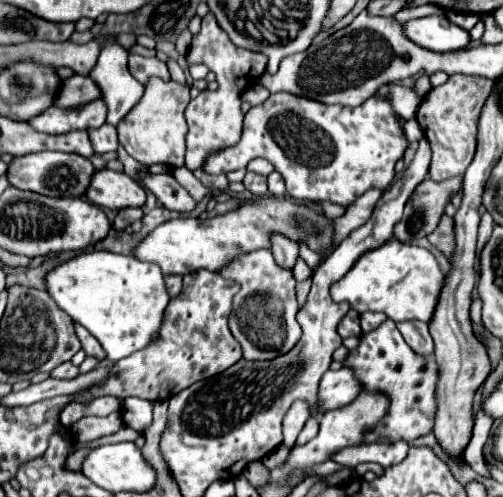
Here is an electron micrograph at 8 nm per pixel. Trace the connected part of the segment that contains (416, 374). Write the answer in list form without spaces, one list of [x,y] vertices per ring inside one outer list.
[[[385,320],[379,328],[375,328],[375,332],[361,334],[359,346],[347,354],[343,366],[351,366],[355,372],[359,372],[359,384],[363,384],[363,392],[383,392],[383,396],[391,400],[391,408],[387,408],[383,424],[379,424],[375,432],[367,432],[367,440],[363,440],[363,444],[397,440],[411,444],[413,440],[433,432],[435,376],[439,376],[439,366],[435,360],[415,354],[395,328],[393,320]]]

